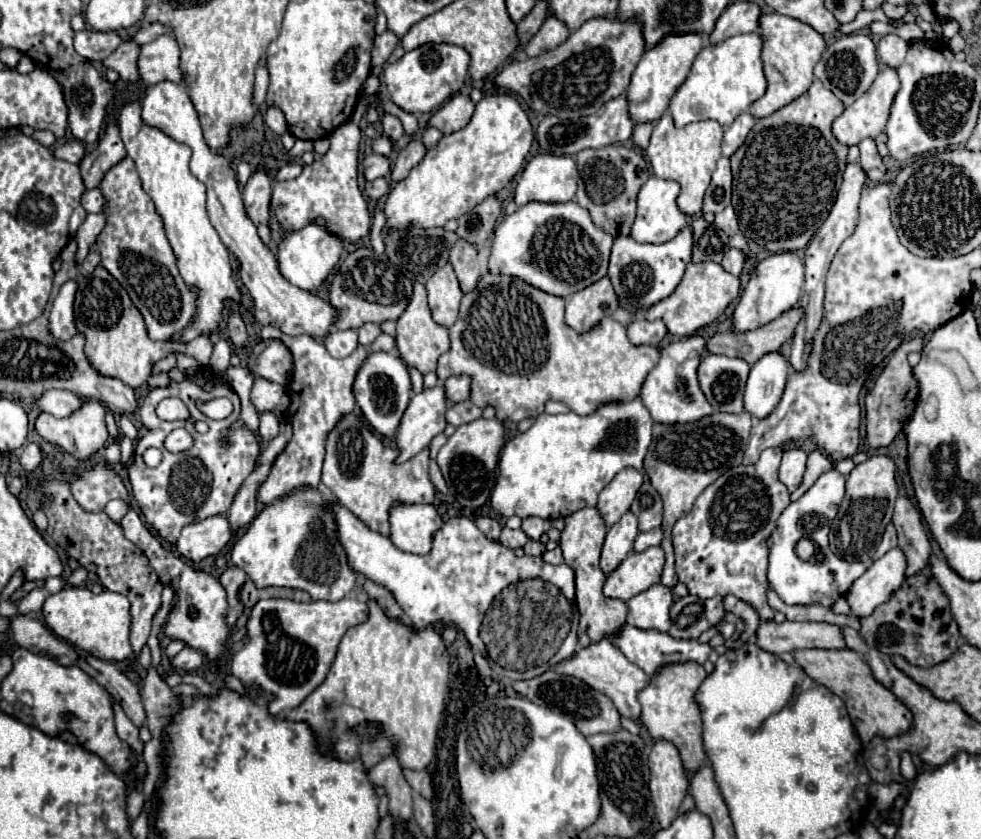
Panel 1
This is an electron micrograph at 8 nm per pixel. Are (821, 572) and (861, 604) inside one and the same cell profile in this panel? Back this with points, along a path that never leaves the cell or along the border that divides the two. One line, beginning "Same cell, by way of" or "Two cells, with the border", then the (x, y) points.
Two cells, with the border (845, 597), (850, 587), (852, 587), (852, 583), (859, 579), (876, 559), (880, 559), (891, 548), (897, 546)

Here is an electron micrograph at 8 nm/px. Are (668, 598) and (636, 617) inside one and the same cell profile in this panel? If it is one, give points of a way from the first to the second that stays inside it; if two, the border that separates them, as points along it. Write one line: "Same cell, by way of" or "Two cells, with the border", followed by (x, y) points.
Same cell, by way of (648, 611)

